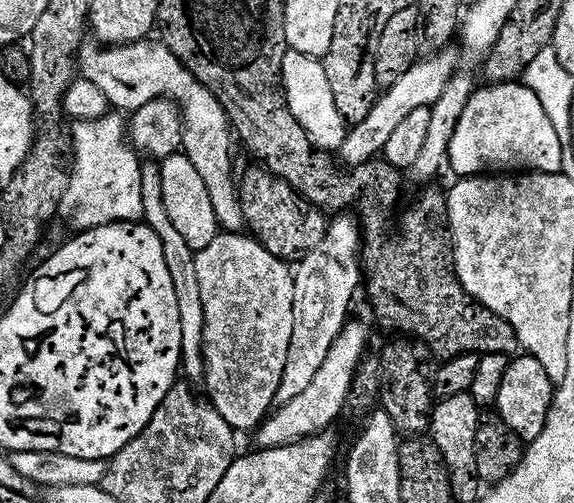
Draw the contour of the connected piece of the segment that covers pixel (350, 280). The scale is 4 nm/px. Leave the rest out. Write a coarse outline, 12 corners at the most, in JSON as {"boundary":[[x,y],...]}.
{"boundary":[[339,214],[294,269],[276,405],[313,383],[352,315],[364,248]]}

